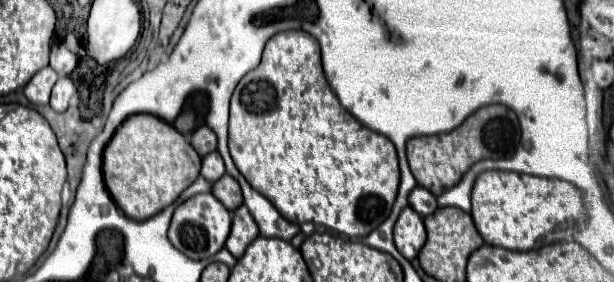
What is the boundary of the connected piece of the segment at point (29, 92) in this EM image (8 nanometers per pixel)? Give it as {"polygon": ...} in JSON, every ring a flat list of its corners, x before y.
{"polygon":[[46,66,42,68,26,86,24,86,24,96,32,102,32,104,48,104,50,98,50,90,56,84,58,74]]}

